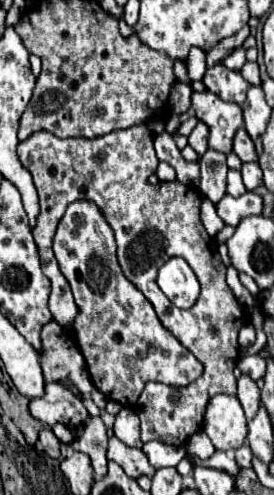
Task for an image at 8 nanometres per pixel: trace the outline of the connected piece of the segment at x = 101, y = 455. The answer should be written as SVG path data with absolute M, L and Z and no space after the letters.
M91 417L85 423L85 433L79 441L73 441L71 447L91 457L91 465L95 469L95 477L101 479L107 475L107 433L101 417Z

